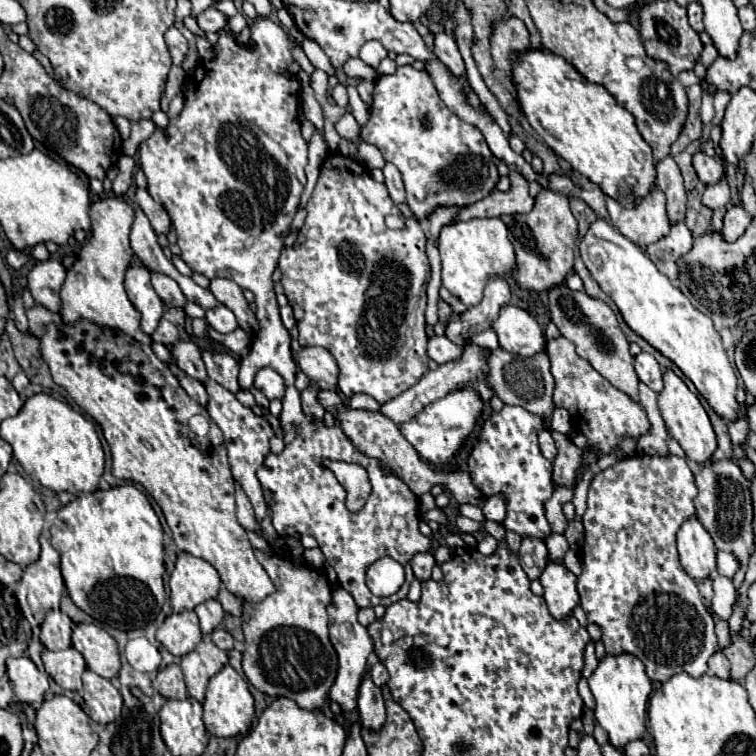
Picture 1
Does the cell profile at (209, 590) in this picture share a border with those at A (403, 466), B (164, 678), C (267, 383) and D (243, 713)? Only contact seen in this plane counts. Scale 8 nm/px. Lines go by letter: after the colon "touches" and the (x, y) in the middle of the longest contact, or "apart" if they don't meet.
A: apart
B: apart
C: apart
D: apart

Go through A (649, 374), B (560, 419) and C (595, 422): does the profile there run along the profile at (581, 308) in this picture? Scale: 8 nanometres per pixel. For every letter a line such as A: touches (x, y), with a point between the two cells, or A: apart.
A: touches (635, 370)
B: apart
C: touches (598, 371)

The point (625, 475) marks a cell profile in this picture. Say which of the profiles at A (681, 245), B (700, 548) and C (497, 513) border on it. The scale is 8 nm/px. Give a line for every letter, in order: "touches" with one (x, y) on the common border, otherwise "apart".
A: apart
B: touches (678, 555)
C: apart

